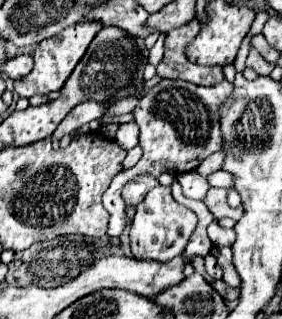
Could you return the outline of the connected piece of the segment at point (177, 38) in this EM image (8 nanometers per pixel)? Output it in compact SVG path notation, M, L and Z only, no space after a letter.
M195 19L183 27L177 27L165 33L165 57L163 57L163 63L157 67L159 77L169 77L169 79L175 77L197 85L217 85L225 79L221 65L203 67L203 65L191 63L185 57L185 45L189 45L189 41L197 37L197 29L201 29L201 23Z

